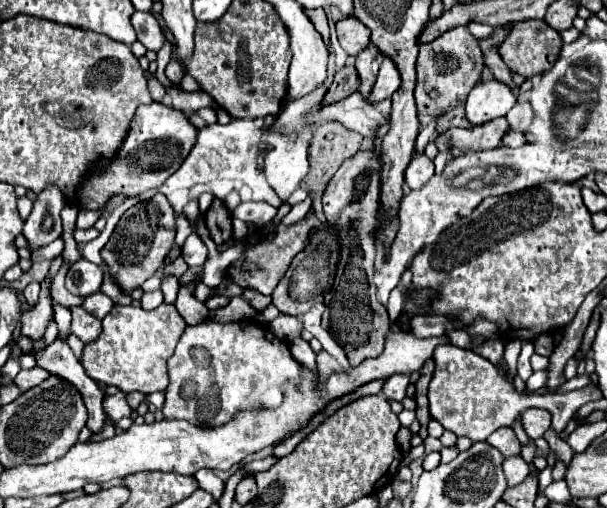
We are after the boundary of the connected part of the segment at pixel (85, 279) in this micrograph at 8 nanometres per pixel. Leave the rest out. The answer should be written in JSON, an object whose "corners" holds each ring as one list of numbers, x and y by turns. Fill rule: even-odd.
{"corners":[[80,258,76,264,70,266,66,274,66,288,76,296,90,296,94,292,100,292,102,280,104,280,102,268,88,262,86,258]]}

